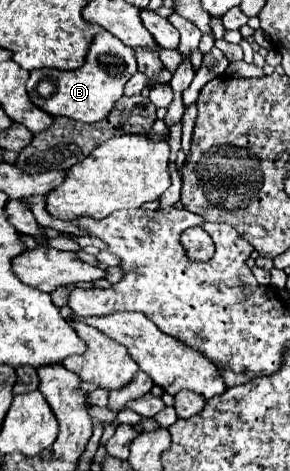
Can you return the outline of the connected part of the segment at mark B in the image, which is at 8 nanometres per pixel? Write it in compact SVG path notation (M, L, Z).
M108 31L98 33L88 47L86 61L80 69L74 71L60 71L60 69L36 69L30 73L28 79L28 95L34 105L52 113L54 117L66 115L76 121L96 123L104 119L114 103L124 95L126 81L138 71L136 67L136 53L120 39L110 35Z

